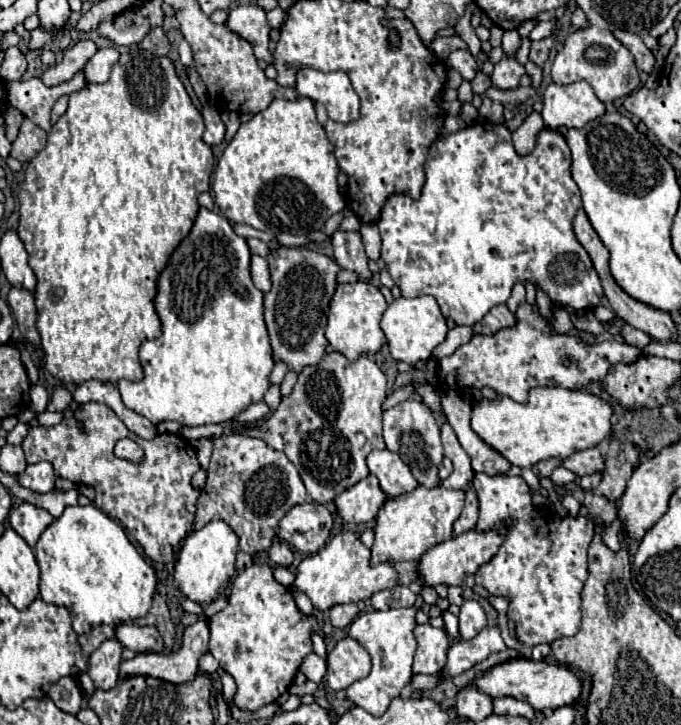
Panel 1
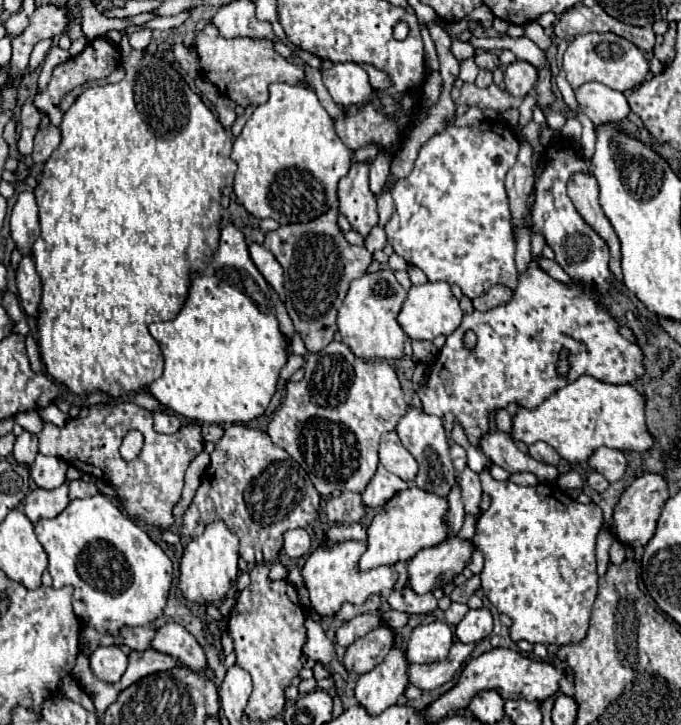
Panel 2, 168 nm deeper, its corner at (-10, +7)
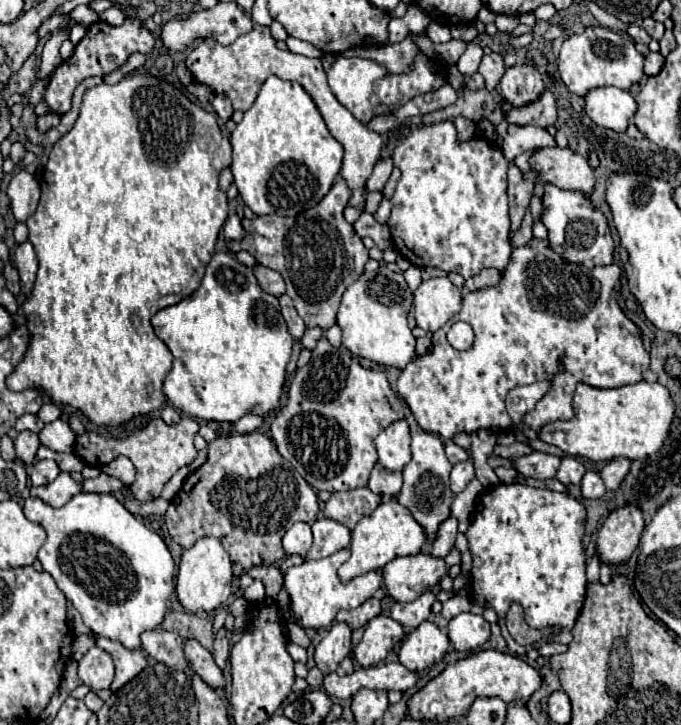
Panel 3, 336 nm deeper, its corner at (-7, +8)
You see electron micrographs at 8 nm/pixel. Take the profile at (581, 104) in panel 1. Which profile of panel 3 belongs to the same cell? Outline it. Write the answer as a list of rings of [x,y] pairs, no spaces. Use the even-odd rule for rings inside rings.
[[[603,86],[595,88],[585,96],[585,108],[587,116],[603,128],[625,132],[631,118],[637,112],[635,98],[615,86]]]

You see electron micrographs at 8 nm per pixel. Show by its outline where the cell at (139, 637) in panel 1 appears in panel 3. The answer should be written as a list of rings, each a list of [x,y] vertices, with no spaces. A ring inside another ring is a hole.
[[[197,640],[185,642],[185,656],[191,662],[193,670],[211,686],[211,688],[225,688],[225,676],[223,670],[215,664],[213,654],[203,648]]]

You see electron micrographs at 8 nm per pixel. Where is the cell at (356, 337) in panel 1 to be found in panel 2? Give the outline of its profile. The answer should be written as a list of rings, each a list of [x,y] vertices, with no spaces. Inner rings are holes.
[[[392,271],[366,273],[350,283],[344,303],[338,311],[338,331],[342,341],[360,359],[400,359],[404,355],[404,331],[396,323],[398,309],[406,299],[406,291]]]

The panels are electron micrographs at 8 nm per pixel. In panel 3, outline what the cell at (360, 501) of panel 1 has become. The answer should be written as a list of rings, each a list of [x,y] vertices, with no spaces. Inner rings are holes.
[[[375,464],[369,478],[369,488],[381,496],[397,496],[401,490],[401,472],[391,472],[381,464]]]

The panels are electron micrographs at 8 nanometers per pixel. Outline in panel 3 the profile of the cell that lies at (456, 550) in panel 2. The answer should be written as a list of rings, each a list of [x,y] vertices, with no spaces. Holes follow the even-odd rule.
[[[423,552],[399,556],[383,566],[383,590],[395,602],[411,602],[431,590],[443,576],[445,560],[441,558]]]

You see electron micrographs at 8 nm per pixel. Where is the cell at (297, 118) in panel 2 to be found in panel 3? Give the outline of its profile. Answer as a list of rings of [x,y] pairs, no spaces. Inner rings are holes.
[[[269,76],[253,106],[231,134],[231,172],[245,204],[257,214],[297,216],[313,208],[341,170],[343,146],[331,136],[323,116],[299,82]]]

